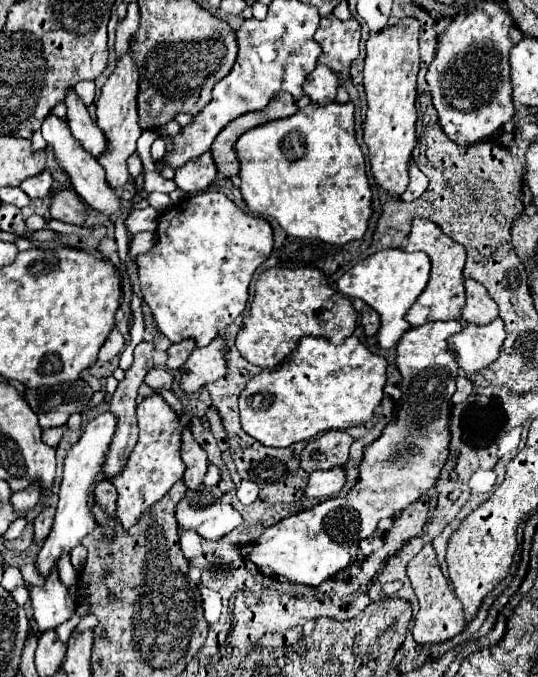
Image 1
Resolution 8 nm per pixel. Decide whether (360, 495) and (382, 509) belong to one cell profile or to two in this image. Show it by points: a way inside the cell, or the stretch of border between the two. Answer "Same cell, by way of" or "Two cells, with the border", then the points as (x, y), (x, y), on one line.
Same cell, by way of (379, 513)

